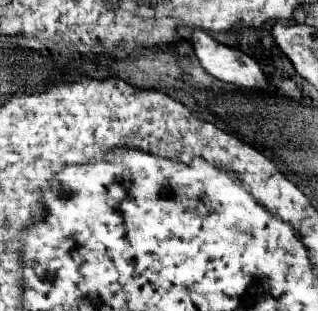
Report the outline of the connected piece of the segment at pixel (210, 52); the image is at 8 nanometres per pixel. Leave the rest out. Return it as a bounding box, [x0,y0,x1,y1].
[191,31,267,89]

